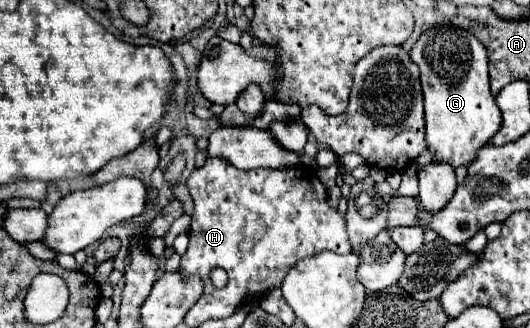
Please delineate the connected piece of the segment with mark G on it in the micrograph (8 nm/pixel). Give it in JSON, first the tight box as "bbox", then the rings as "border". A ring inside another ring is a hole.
{"bbox":[409,25,501,167],"border":[[[453,25],[433,27],[417,39],[413,49],[409,51],[411,61],[421,71],[421,87],[425,97],[425,125],[427,125],[427,147],[433,153],[433,163],[449,163],[453,167],[469,165],[483,145],[487,145],[489,137],[497,133],[501,127],[501,111],[497,109],[495,97],[489,91],[489,75],[487,75],[487,49],[479,39],[473,39],[471,31],[459,29]]]}

